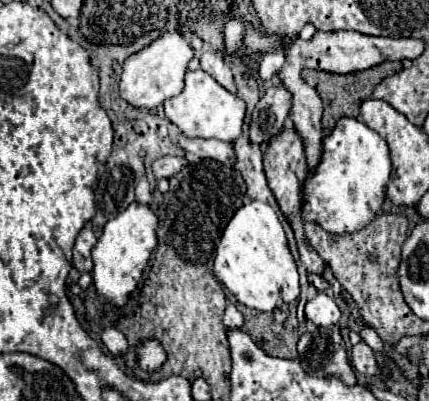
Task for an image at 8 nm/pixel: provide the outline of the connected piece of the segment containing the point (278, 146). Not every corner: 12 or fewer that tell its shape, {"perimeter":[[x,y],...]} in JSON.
{"perimeter":[[295,128],[269,140],[263,166],[289,220],[307,272],[325,262],[309,246],[301,220],[307,178],[303,140]]}

